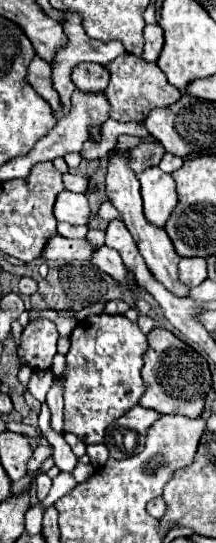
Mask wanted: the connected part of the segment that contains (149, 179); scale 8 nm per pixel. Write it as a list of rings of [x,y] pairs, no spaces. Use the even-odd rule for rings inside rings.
[[[149,167],[139,177],[141,197],[143,197],[143,215],[155,227],[165,227],[169,215],[177,205],[175,181],[169,173],[163,173],[159,167]]]

